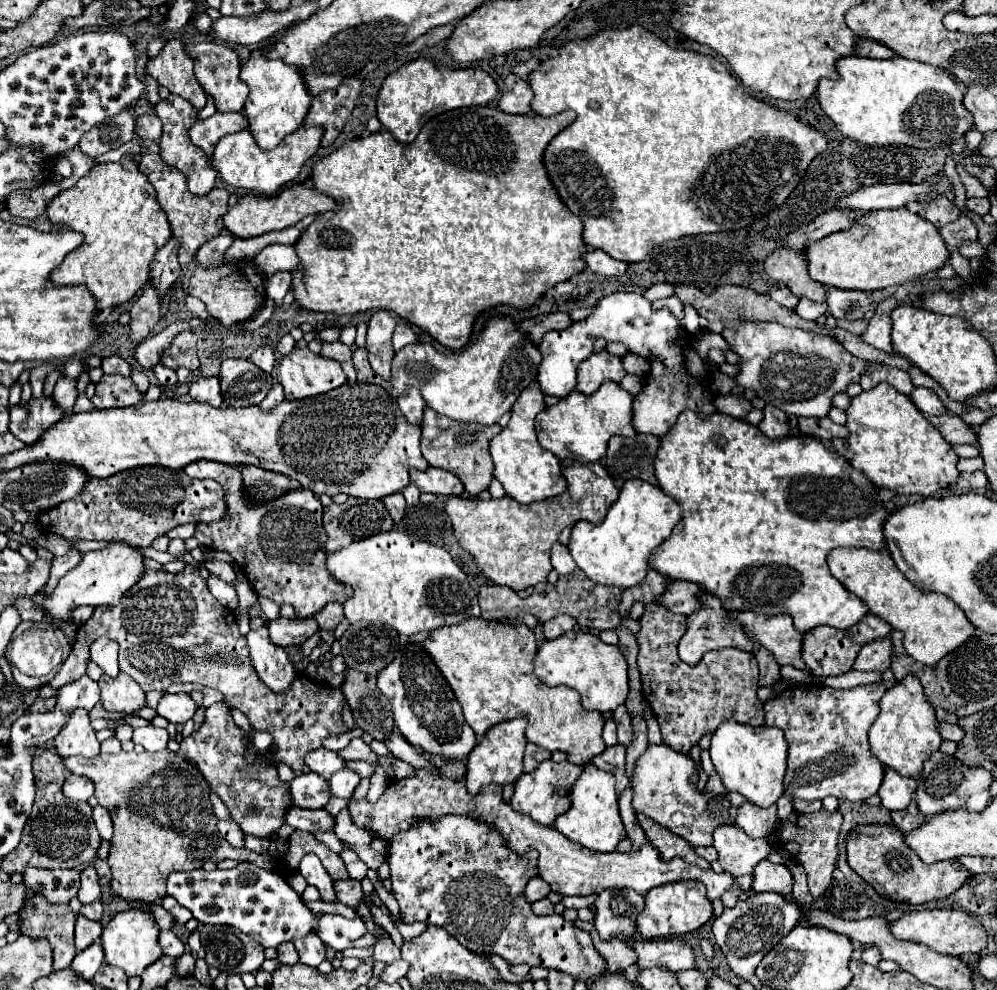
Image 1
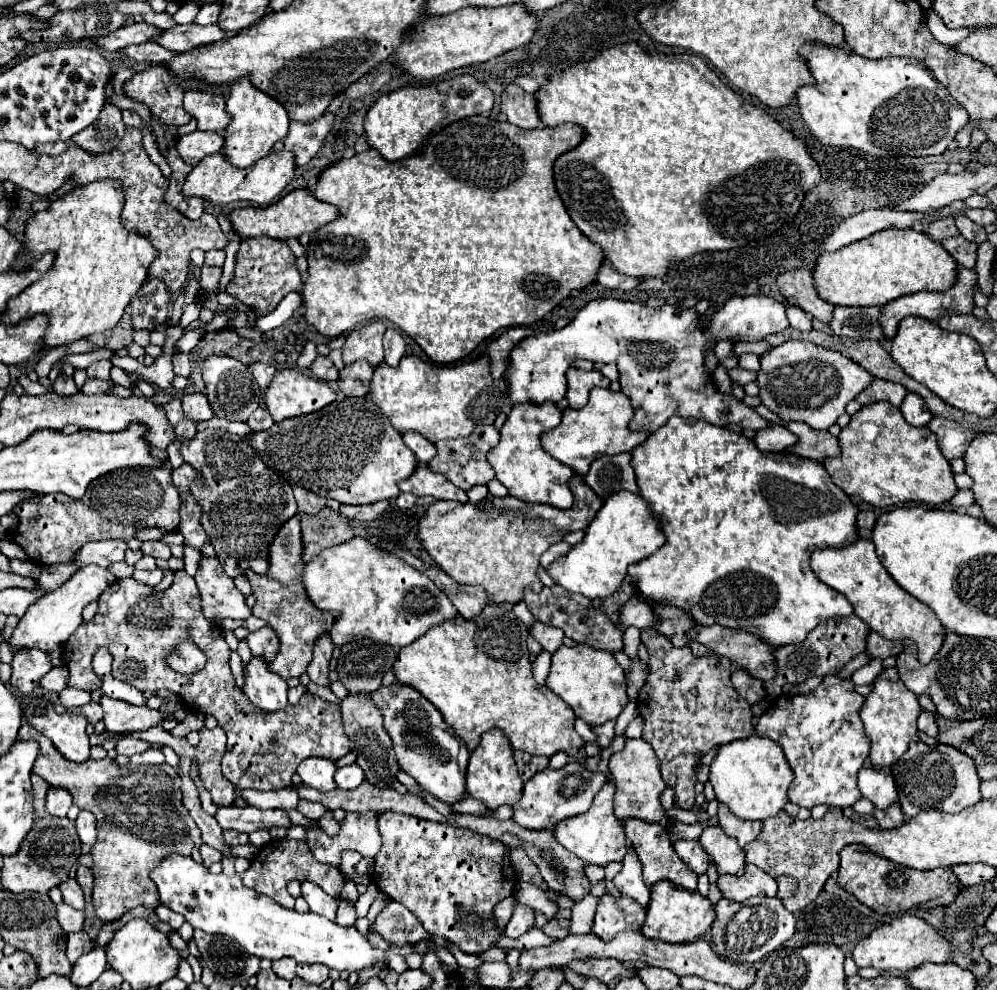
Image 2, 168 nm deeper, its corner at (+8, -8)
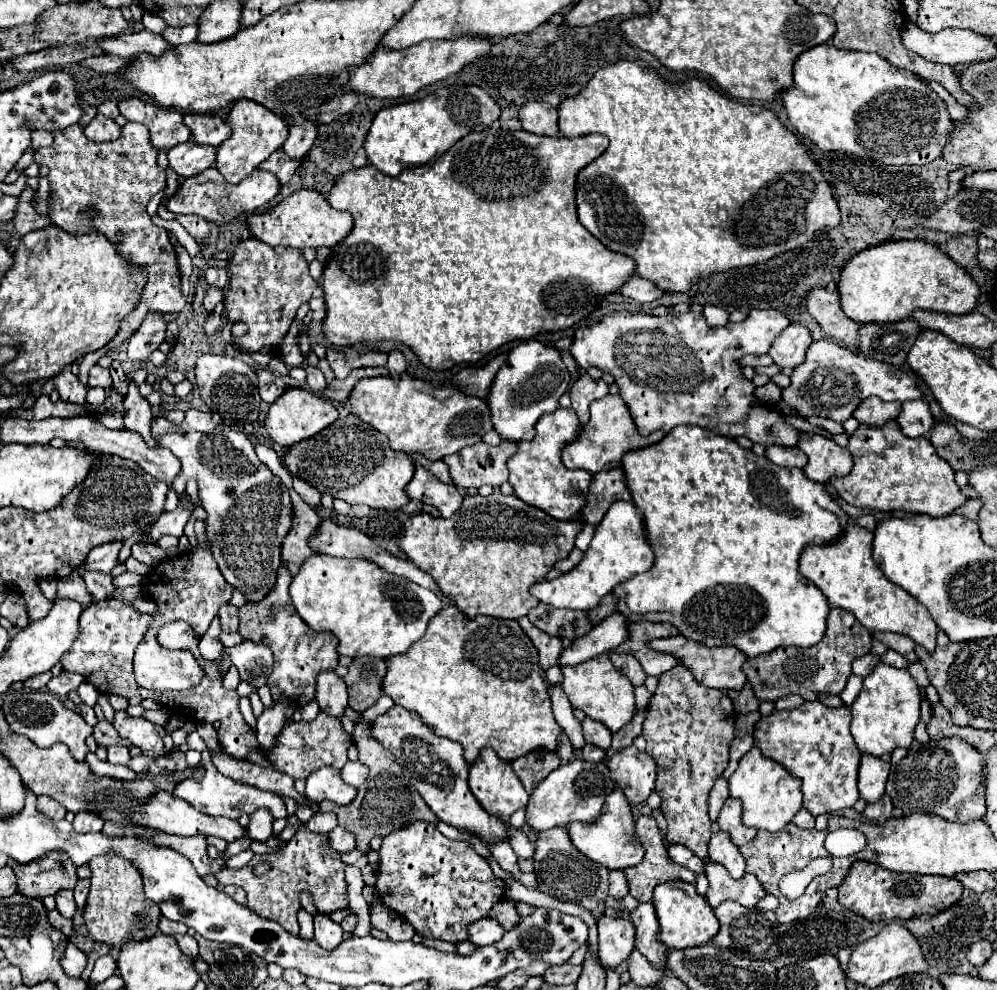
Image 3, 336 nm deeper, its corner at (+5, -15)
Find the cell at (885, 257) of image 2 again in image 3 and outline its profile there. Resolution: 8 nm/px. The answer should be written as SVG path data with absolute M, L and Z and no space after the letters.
M889 240L861 250L841 268L837 292L843 312L861 324L907 320L917 308L965 314L977 306L981 296L969 272L925 240Z

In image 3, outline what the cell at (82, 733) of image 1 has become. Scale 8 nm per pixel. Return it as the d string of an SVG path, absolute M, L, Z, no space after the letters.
M9 688L3 698L1 698L1 708L5 712L5 718L11 726L13 732L25 734L33 744L39 748L49 748L57 742L63 742L69 746L69 752L73 754L75 760L83 762L89 748L87 748L87 738L93 734L93 728L83 720L81 714L71 712L63 706L61 698L49 694L49 692L29 692L29 690L13 690Z

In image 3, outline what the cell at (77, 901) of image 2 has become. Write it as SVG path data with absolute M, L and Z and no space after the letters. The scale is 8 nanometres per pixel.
M63 890L63 892L57 892L55 894L55 900L57 900L57 910L65 916L65 918L73 918L75 916L75 900L73 900L73 890Z

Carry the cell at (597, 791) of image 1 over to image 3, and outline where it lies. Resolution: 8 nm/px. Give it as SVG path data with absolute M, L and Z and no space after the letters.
M615 788L601 808L601 814L593 822L571 822L567 826L573 846L585 854L589 860L609 868L609 870L625 870L629 866L635 866L643 860L643 846L639 838L635 836L635 818L631 812L631 806L627 804L627 798L619 788Z

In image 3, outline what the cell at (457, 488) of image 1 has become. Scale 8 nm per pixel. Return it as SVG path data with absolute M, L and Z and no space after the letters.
M415 466L415 476L405 486L405 492L409 498L435 506L443 518L451 518L463 504L463 496L455 490L455 486L439 482L439 478L431 476L431 472L423 466Z

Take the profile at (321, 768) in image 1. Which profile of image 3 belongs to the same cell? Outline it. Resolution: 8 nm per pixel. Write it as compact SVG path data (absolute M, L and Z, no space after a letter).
M317 768L315 772L311 772L307 776L307 790L305 794L315 800L315 802L321 802L321 800L331 800L339 806L345 806L349 802L353 802L357 790L355 788L349 788L347 784L343 784L341 776L339 776L339 770L337 768Z

